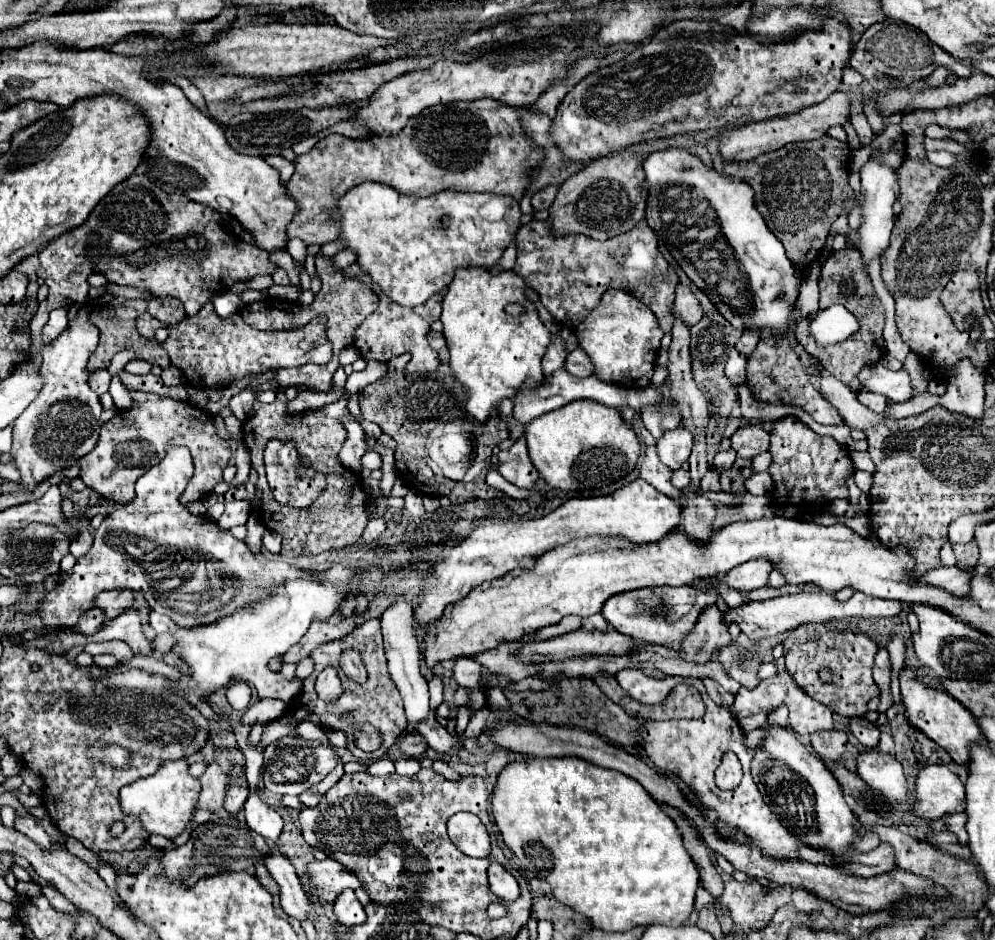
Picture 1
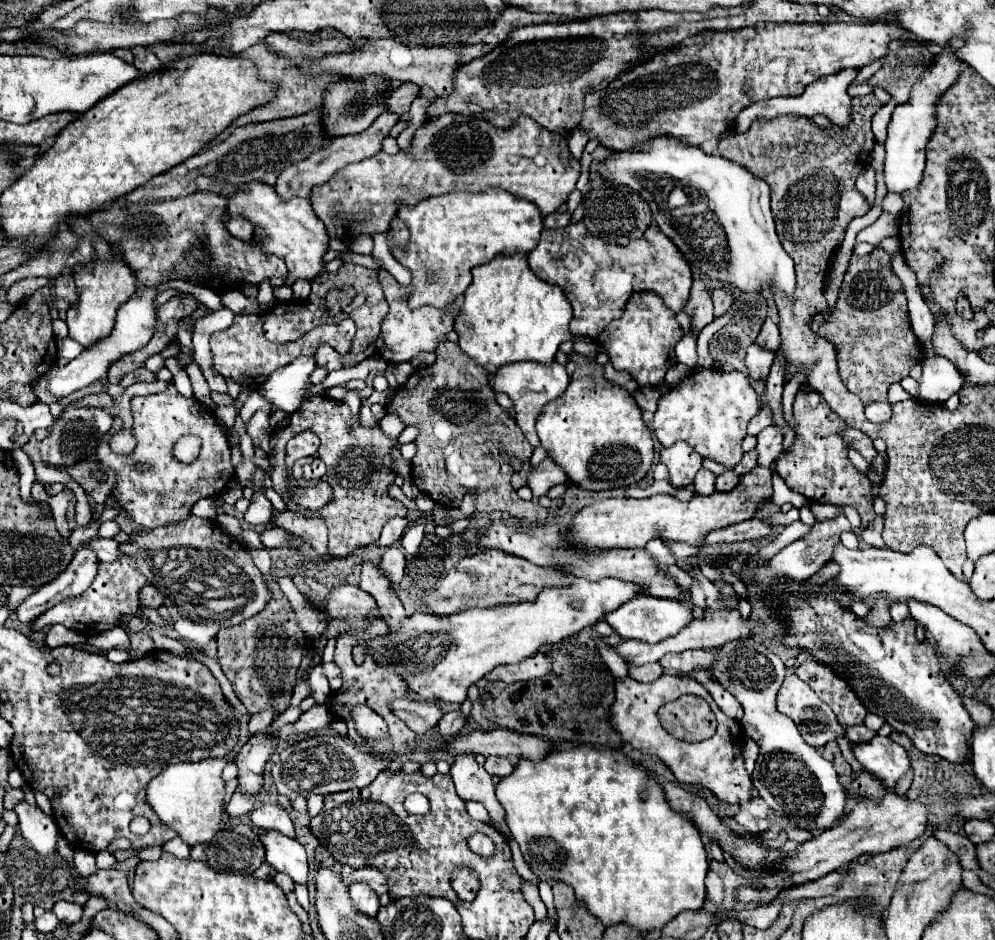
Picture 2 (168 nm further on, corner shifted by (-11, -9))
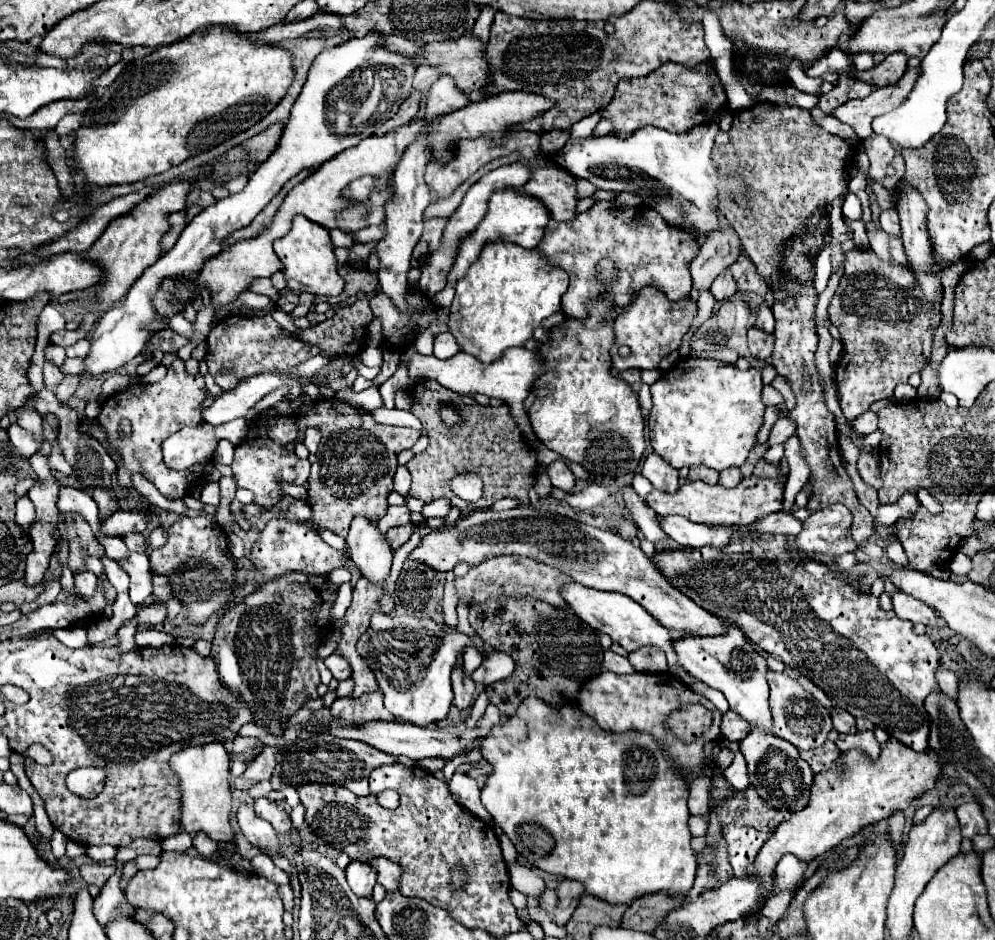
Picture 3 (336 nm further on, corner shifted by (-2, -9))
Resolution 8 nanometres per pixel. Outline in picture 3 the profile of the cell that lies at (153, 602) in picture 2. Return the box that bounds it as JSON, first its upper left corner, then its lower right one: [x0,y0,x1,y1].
[153,576,173,602]

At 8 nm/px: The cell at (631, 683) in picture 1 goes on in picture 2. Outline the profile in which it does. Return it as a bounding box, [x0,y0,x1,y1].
[612,674,752,804]

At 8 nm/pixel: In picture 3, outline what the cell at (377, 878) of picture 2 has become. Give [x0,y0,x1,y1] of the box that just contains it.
[371,858,403,892]

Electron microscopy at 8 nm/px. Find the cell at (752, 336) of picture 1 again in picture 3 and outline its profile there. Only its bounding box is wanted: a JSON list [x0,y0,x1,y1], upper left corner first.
[755,302,775,332]

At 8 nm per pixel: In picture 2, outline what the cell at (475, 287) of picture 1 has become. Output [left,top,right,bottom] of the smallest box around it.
[454,256,572,376]

